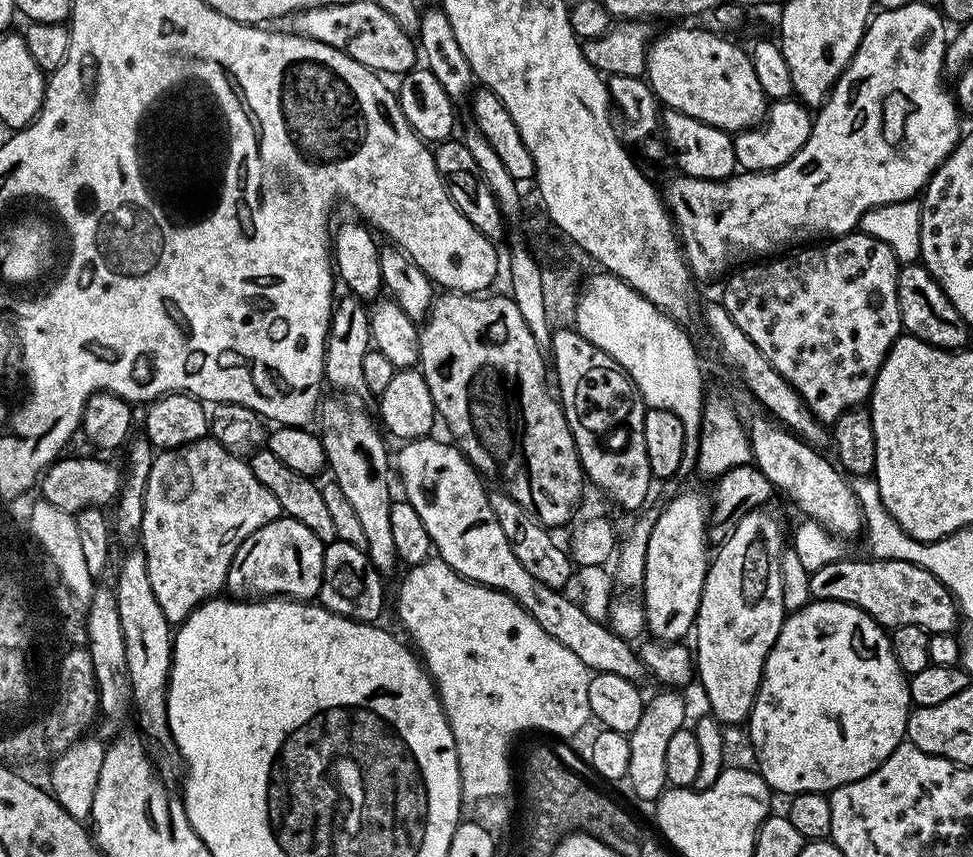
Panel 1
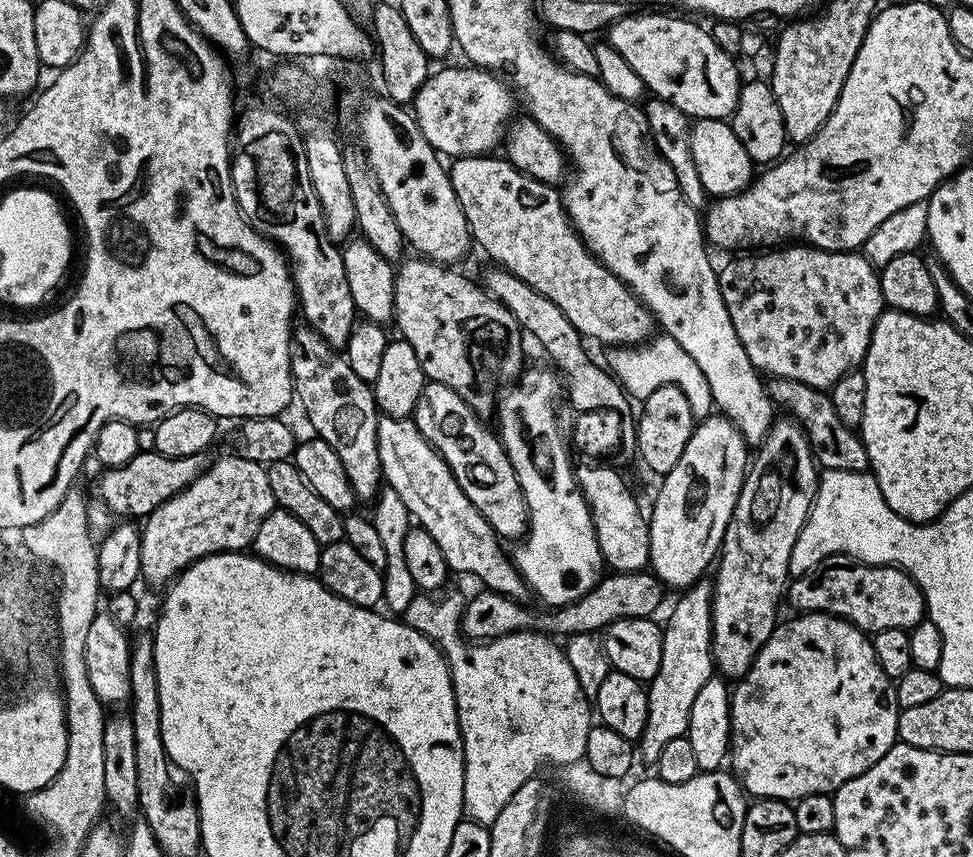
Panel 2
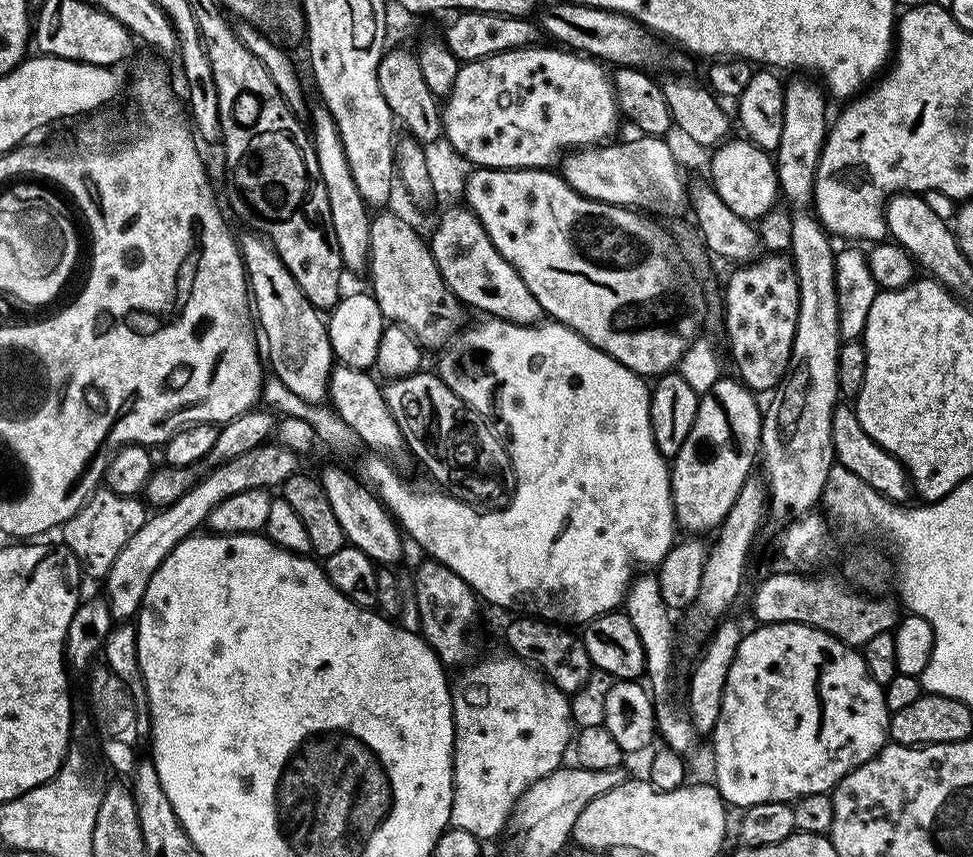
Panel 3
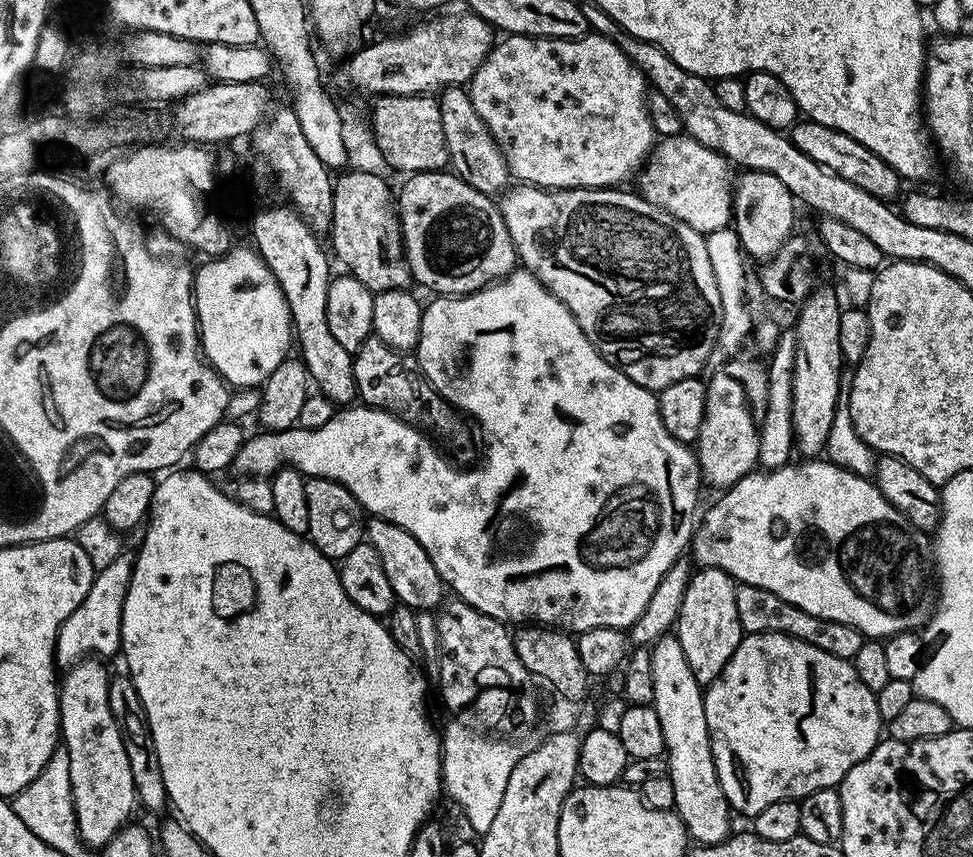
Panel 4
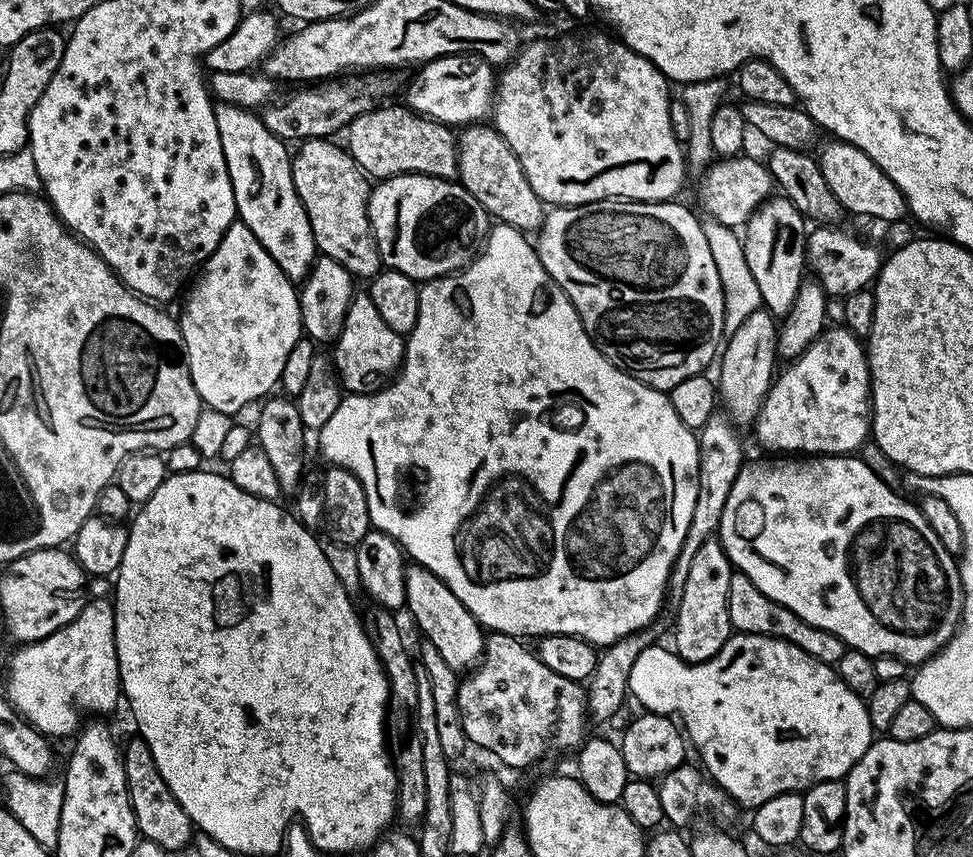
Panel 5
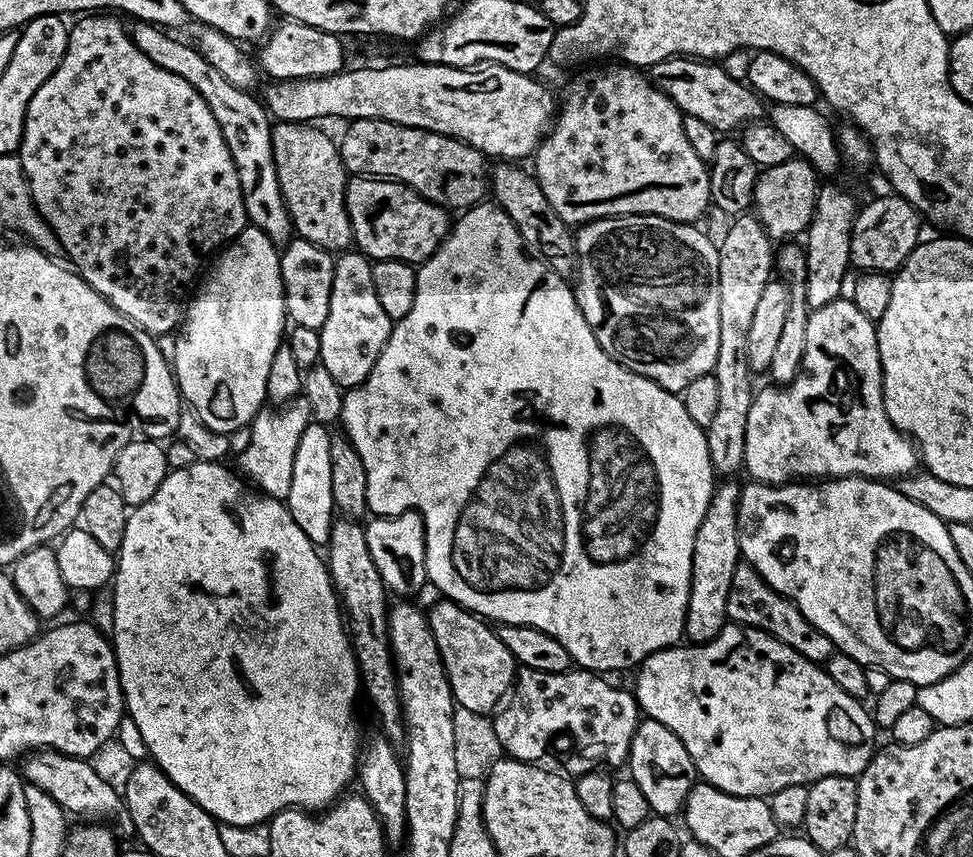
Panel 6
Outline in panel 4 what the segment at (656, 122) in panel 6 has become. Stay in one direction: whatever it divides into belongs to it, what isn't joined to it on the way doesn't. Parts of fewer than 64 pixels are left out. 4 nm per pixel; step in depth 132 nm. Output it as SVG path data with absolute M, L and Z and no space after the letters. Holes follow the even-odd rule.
M508 34L503 39L501 44L499 41L492 51L484 57L482 66L478 66L478 70L470 81L470 91L474 110L478 110L478 118L482 118L482 122L486 122L490 134L500 148L500 153L504 156L504 161L508 163L509 173L515 179L517 176L517 181L553 190L557 188L610 188L623 185L623 180L631 172L636 174L643 169L658 140L648 113L650 85L640 72L639 66L609 36L589 34L579 36L576 40L552 40L548 36L513 36Z

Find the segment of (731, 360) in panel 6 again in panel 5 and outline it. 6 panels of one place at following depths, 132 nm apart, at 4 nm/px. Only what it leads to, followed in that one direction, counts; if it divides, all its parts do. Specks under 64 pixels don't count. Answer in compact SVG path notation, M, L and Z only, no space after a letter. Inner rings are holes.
M720 410L713 414L710 422L706 422L706 426L698 430L698 498L694 498L694 514L690 514L690 530L686 530L686 538L682 542L680 553L668 579L669 597L678 598L682 594L686 574L690 574L690 566L694 563L694 554L698 554L702 542L713 539L720 531L722 510L726 510L726 498L730 498L734 478L738 478L740 469L746 463L744 444L736 432L739 432L737 425Z

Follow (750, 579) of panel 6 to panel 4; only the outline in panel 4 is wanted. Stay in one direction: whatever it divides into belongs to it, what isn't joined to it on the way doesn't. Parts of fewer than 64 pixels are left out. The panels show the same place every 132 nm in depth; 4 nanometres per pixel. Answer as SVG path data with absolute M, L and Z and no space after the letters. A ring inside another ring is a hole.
M737 583L734 603L738 605L738 622L745 633L777 632L793 636L795 640L810 642L818 646L818 650L826 650L826 654L834 654L834 658L851 660L858 654L858 646L866 637L857 628L851 628L838 622L828 622L814 614L806 614L798 606L778 598L778 594L770 594L770 590L762 590L758 586Z

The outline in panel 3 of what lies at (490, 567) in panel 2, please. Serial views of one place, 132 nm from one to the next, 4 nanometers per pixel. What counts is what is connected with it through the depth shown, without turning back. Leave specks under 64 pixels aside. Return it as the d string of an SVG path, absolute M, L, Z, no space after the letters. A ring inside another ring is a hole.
M333 367L332 381L328 383L330 404L345 420L347 427L358 434L364 448L373 448L373 453L388 454L405 447L404 435L396 425L394 414L388 409L381 385L376 385L377 377L371 371L362 368ZM373 376L373 377L372 377Z

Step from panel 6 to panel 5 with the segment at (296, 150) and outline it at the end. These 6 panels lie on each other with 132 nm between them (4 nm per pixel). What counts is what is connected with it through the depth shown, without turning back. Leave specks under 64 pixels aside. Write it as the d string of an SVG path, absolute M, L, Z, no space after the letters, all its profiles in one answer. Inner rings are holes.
M328 138L305 140L292 156L292 177L298 198L310 218L314 242L323 255L334 258L353 277L371 278L381 271L382 261L368 217L370 180L348 152Z

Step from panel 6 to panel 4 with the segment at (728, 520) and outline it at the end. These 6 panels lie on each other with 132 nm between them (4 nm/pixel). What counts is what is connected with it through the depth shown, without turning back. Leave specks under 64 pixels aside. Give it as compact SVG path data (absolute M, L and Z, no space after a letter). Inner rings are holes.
M700 568L693 571L692 581L686 586L686 594L682 598L682 610L675 622L674 633L681 643L682 650L685 651L694 678L702 686L711 684L714 678L718 678L718 674L722 674L726 662L730 662L734 650L738 650L740 645L742 629L738 622L738 605L734 603L736 585L737 581L732 579L731 574L722 571L721 568Z

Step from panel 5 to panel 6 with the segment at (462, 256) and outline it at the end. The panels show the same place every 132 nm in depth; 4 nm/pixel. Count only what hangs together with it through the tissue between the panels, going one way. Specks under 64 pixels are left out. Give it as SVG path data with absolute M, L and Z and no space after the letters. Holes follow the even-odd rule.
M353 175L346 190L348 217L352 223L352 239L355 247L373 261L401 260L413 266L419 266L429 260L438 245L447 238L450 231L449 209L430 202L419 192L399 184L396 180Z

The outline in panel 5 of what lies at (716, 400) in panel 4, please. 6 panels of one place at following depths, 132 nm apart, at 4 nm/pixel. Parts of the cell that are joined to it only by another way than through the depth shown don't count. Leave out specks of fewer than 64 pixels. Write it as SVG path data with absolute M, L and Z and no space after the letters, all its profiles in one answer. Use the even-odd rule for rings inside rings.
M761 310L750 314L750 318L746 318L746 322L738 326L738 330L731 332L723 345L722 355L718 360L718 400L728 419L737 426L755 425L760 407L768 397L768 390L772 387L774 373L777 371L776 364L778 365L777 335L777 317L767 310Z

